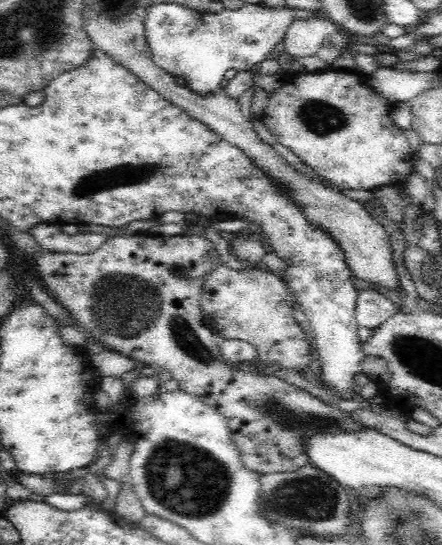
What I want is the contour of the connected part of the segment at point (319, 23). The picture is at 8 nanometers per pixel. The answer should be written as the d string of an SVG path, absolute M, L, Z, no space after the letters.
M326 16L296 19L286 30L280 49L291 56L311 57L317 54L328 36L338 32L337 24Z

